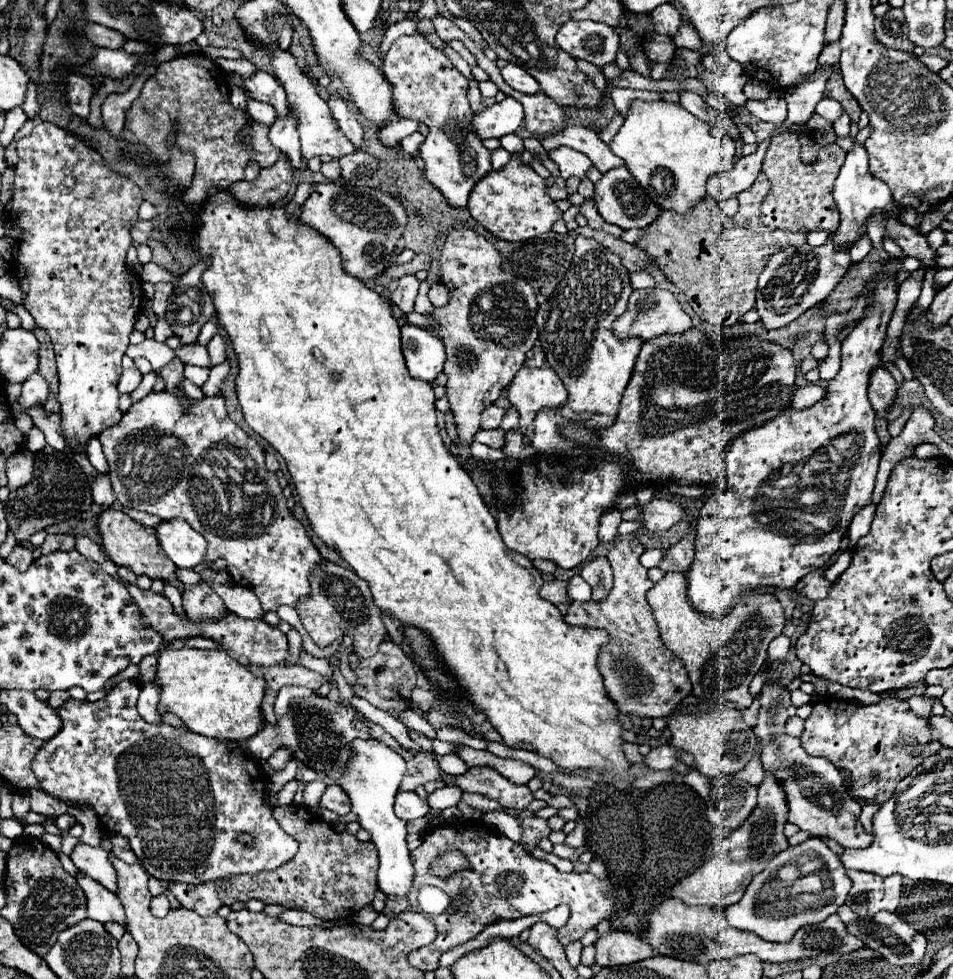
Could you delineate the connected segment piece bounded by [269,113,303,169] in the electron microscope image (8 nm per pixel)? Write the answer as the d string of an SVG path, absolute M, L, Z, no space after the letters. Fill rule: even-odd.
M291 113L287 119L275 119L275 123L269 129L271 143L289 159L293 169L301 167L301 147L299 147L299 133L295 127L295 119L291 119Z

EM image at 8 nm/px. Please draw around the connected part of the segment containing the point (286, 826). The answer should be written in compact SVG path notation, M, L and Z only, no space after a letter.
M289 803L285 807L275 807L273 813L283 831L299 841L297 855L283 867L255 875L233 875L201 885L171 881L161 883L177 897L177 901L185 909L193 909L203 917L217 913L221 905L233 905L235 901L249 901L255 897L265 903L305 909L321 919L349 919L355 915L355 911L373 901L373 895L377 891L379 861L375 845L371 841L363 843L351 833L337 831L309 807L297 807Z

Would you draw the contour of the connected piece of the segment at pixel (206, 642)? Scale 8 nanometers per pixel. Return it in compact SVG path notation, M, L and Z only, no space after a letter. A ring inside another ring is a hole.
M191 637L191 639L185 639L185 645L187 647L197 647L197 649L217 649L219 645L211 639L205 639L205 637Z

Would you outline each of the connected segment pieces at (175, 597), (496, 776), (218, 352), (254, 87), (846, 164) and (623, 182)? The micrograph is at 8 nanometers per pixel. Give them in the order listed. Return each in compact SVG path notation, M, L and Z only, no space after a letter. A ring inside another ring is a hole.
M169 583L165 584L164 595L171 601L173 608L175 609L175 613L180 617L185 616L185 610L182 605L182 596L181 593L175 588L173 585Z
M471 767L461 777L447 777L449 785L457 785L463 791L481 793L489 799L497 801L505 809L527 809L527 805L533 801L533 793L527 785L511 783L491 767Z
M215 335L209 345L207 345L207 351L211 355L211 365L217 365L221 361L225 361L227 357L227 345L225 345L225 339L221 335Z
M259 71L251 79L245 79L245 89L249 91L249 95L253 99L271 103L275 107L275 111L277 111L277 117L285 117L287 115L285 91L283 91L281 83L271 73Z
M853 143L853 149L847 151L847 157L845 157L845 161L843 161L841 169L839 169L839 175L835 179L835 185L833 185L833 199L835 199L835 203L837 203L839 211L841 211L841 227L833 235L835 243L839 243L839 245L847 245L847 243L853 245L863 233L865 217L877 207L887 209L887 211L895 211L899 215L899 219L903 223L911 225L911 227L917 227L921 223L921 219L923 219L923 213L919 213L915 209L903 209L899 203L895 203L889 187L883 181L869 175L869 171L867 171L867 151L865 151L865 147L861 143Z
M617 167L607 171L599 183L595 183L595 207L599 215L613 225L619 225L621 229L645 229L649 227L661 213L661 207L649 197L649 193L635 181L635 177L625 169Z

